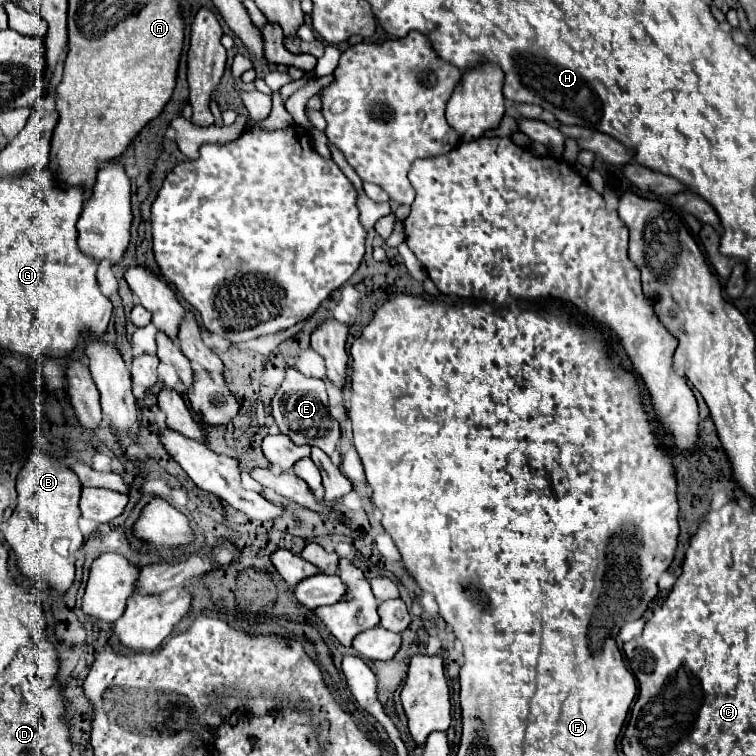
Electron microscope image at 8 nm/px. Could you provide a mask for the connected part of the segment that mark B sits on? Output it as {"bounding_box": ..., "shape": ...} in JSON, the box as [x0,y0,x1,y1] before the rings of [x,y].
{"bounding_box":[5,451,83,591],"shape":[[[35,451],[17,475],[19,513],[13,513],[5,539],[17,555],[20,575],[24,580],[49,581],[57,591],[67,591],[75,579],[75,553],[83,545],[83,533],[79,531],[79,477],[61,461],[45,451]]]}

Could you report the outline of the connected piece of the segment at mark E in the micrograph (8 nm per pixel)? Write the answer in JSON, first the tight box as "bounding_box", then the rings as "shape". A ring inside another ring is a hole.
{"bounding_box":[273,369,341,455],"shape":[[[287,369],[287,377],[277,389],[277,395],[273,399],[273,417],[279,425],[279,431],[285,433],[295,445],[321,447],[325,453],[331,455],[341,437],[341,431],[339,423],[329,415],[327,405],[329,401],[323,379],[311,379],[295,369]]]}

